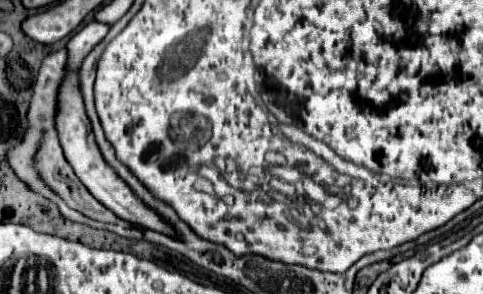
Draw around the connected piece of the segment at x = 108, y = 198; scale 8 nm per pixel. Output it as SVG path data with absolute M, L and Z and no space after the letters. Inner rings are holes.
M88 23L82 31L78 31L66 45L68 49L68 63L66 63L66 75L60 83L60 89L58 89L58 101L56 101L56 131L58 131L58 139L60 139L60 145L64 149L64 157L66 161L70 163L70 167L74 169L74 173L78 175L78 179L86 185L86 189L102 203L106 205L112 213L116 213L120 219L124 221L130 221L134 225L140 225L140 227L146 227L146 229L152 229L152 231L158 231L158 233L164 233L168 237L176 237L176 231L174 227L154 209L150 209L148 205L144 205L144 201L140 197L134 195L134 191L118 177L118 173L104 161L96 141L94 141L94 135L92 135L92 129L90 129L90 119L86 115L86 107L84 107L84 99L82 99L82 93L80 93L80 65L84 61L84 57L90 53L90 49L100 43L104 39L104 35L108 33L108 25L102 25L102 23Z

